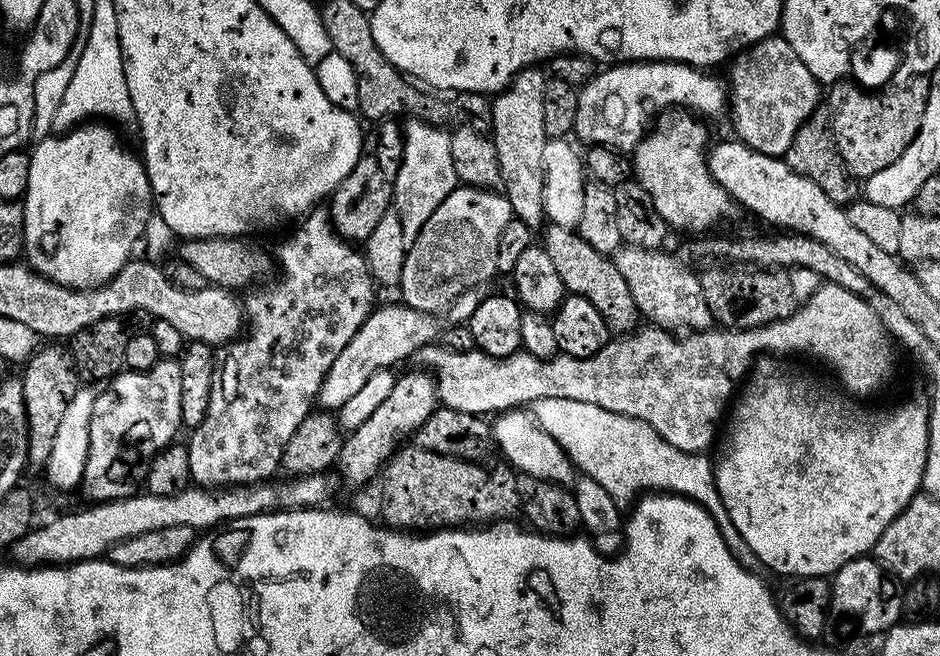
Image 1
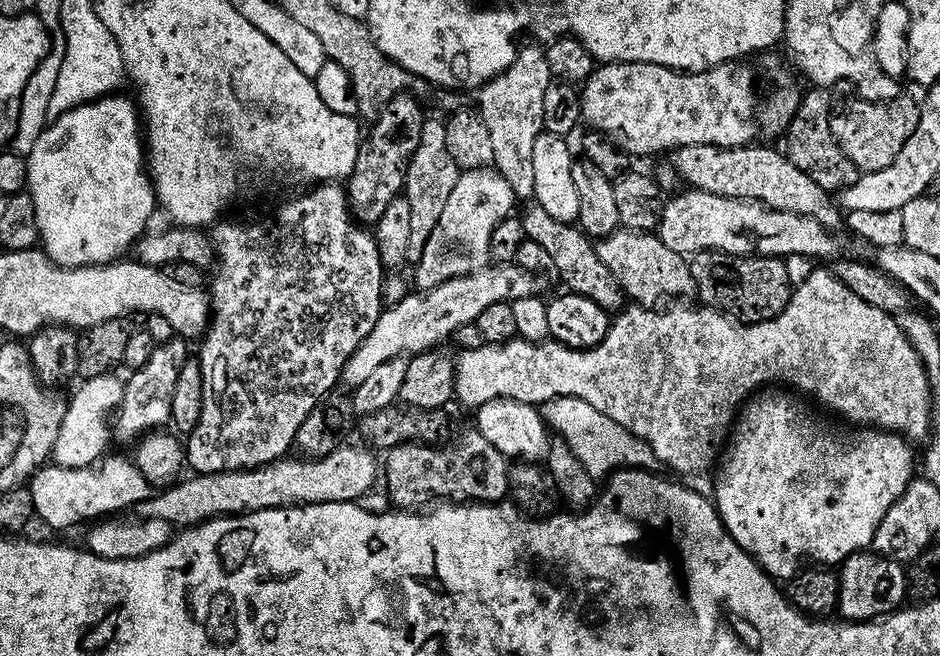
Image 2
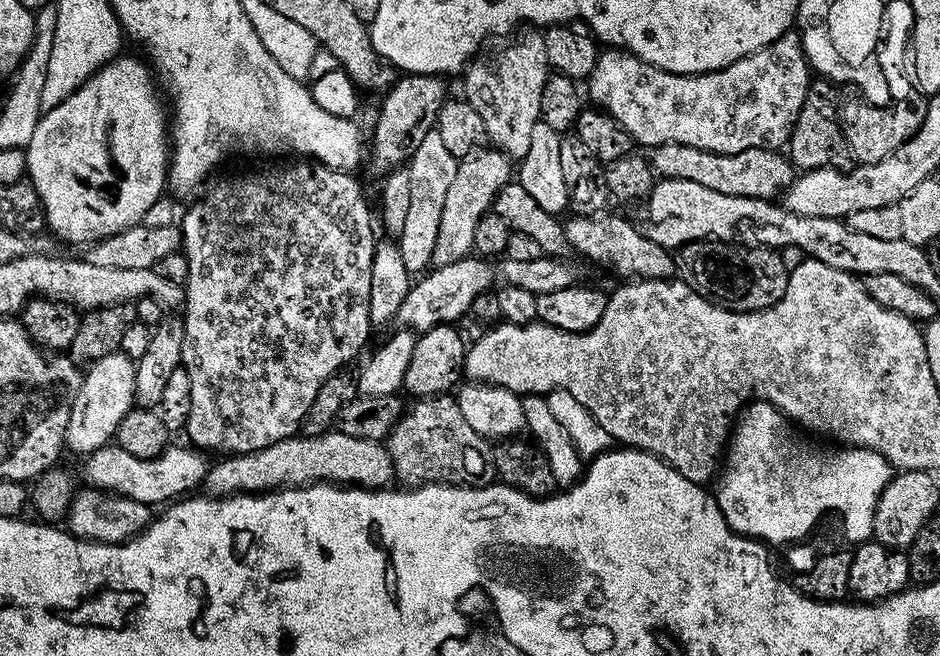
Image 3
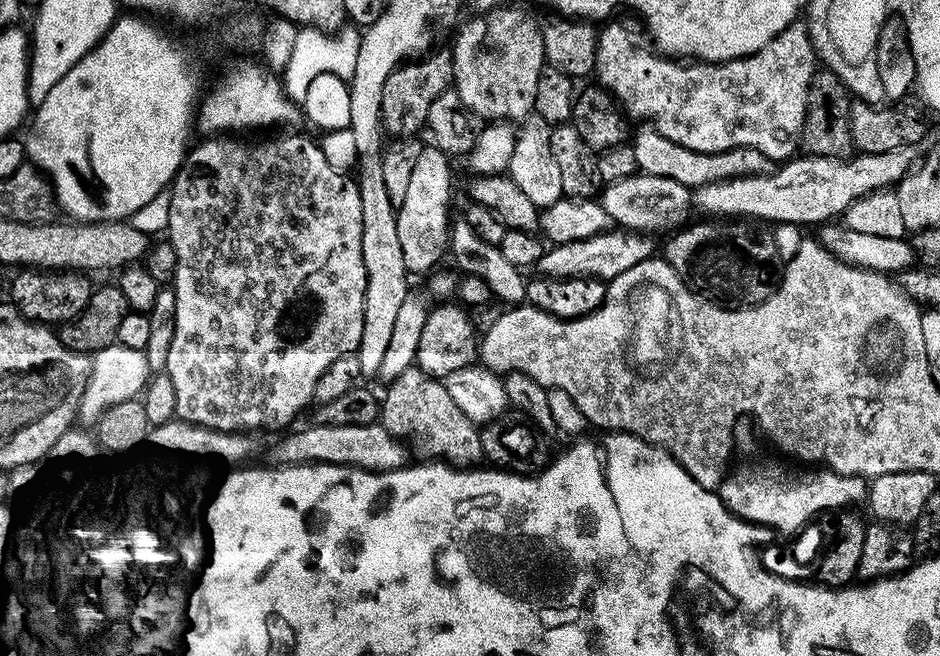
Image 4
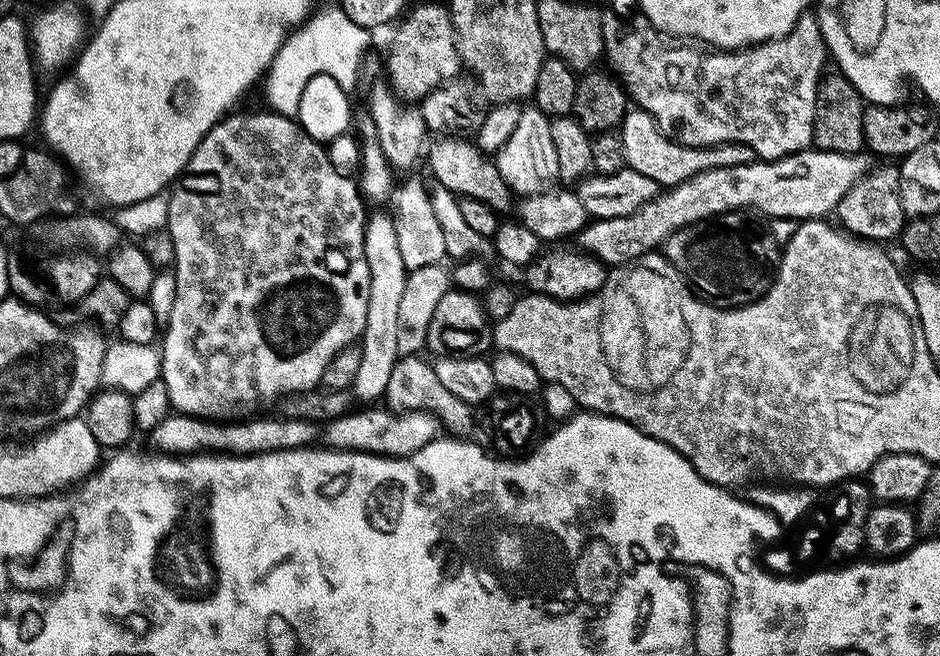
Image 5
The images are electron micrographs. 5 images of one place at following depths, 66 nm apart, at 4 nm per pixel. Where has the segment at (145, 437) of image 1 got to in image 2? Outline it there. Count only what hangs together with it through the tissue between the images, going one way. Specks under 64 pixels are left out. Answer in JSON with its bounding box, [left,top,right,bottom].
[114,338,189,442]

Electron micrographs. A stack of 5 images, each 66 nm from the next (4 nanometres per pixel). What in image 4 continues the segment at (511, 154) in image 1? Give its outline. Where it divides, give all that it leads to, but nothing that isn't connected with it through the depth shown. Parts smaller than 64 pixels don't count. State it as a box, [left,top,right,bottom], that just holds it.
[450,4,546,122]

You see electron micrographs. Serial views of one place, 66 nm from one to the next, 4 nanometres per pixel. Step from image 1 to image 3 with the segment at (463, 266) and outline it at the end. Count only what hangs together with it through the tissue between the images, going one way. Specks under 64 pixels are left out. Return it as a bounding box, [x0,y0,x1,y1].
[431,146,514,268]

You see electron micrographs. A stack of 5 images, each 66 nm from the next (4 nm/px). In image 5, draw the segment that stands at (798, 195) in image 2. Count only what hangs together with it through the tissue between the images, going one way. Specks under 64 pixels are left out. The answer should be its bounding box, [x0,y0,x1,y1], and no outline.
[618,110,757,186]

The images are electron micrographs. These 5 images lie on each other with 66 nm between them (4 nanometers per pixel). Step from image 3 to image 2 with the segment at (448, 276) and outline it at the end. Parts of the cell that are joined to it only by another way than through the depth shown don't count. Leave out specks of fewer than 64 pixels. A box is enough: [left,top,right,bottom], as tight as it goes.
[342,263,541,389]

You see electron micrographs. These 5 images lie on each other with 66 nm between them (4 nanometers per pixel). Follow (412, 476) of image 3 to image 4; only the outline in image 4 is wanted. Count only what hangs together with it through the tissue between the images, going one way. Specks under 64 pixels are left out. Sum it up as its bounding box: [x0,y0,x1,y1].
[378,366,484,466]

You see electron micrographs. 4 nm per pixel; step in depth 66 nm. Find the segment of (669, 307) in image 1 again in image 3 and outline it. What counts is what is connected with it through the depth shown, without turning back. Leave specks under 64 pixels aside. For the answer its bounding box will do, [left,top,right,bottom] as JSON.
[563,214,678,280]

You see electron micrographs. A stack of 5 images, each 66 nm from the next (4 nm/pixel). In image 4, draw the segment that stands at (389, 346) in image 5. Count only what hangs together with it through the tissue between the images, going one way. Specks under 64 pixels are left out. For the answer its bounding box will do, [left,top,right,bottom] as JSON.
[349,98,410,377]

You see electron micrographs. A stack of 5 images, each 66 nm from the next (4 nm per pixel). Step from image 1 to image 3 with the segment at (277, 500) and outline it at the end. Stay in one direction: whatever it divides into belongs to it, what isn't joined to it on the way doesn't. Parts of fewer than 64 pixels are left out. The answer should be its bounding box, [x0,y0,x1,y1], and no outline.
[202,430,393,498]

